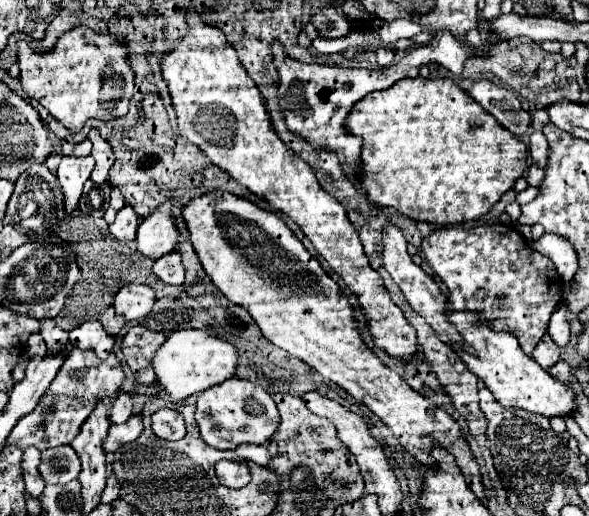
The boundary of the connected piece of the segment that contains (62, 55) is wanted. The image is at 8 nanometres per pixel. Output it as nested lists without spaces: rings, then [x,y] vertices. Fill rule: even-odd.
[[[87,24],[59,36],[49,52],[33,52],[25,40],[17,42],[21,84],[27,96],[45,106],[67,130],[79,132],[89,118],[113,120],[127,114],[135,86],[129,64],[129,44],[109,32],[95,32]]]

